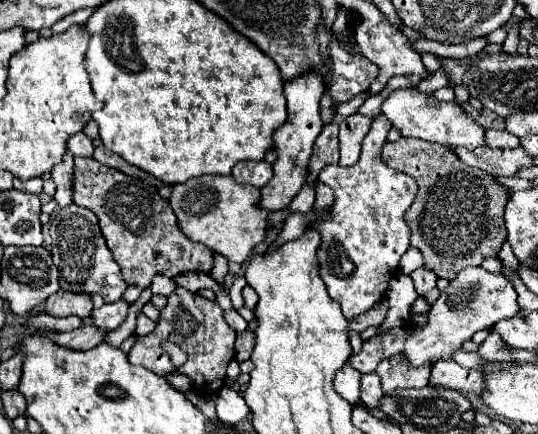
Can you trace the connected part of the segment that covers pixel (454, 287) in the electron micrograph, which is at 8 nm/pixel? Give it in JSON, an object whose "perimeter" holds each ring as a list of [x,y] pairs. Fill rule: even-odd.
{"perimeter":[[[467,267],[449,283],[445,291],[441,291],[441,297],[431,305],[427,313],[427,323],[423,327],[415,327],[411,321],[407,321],[401,327],[379,333],[363,341],[361,351],[351,355],[347,363],[361,373],[375,373],[377,365],[393,355],[405,357],[411,367],[449,361],[453,359],[453,353],[459,351],[461,345],[475,335],[475,331],[491,329],[497,321],[509,319],[517,311],[517,291],[503,273],[489,273],[483,267]]]}

